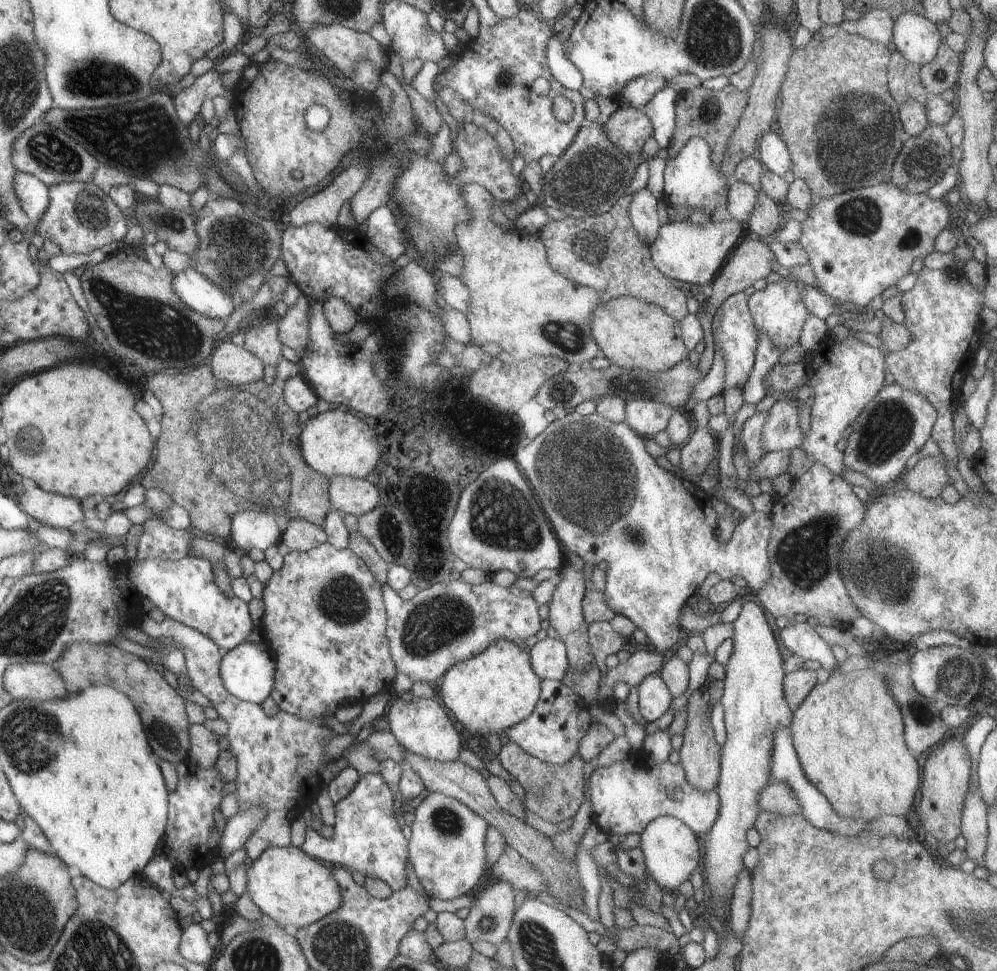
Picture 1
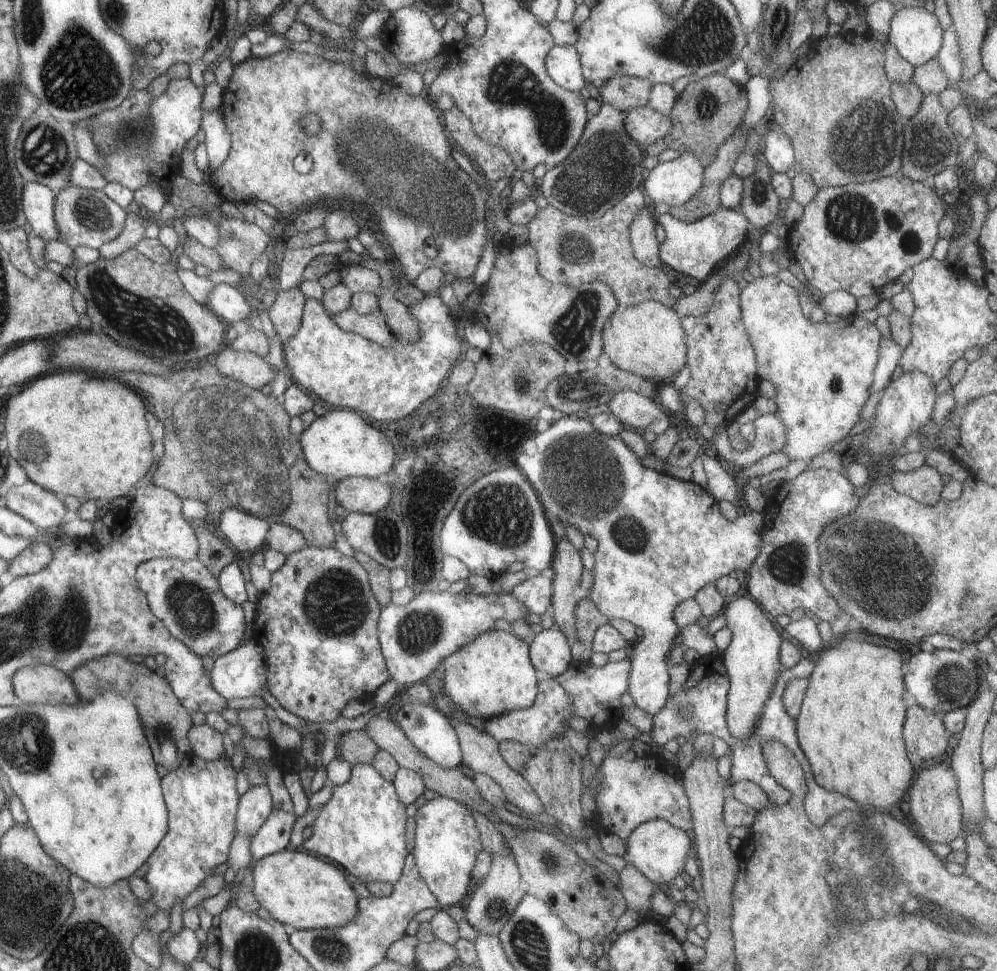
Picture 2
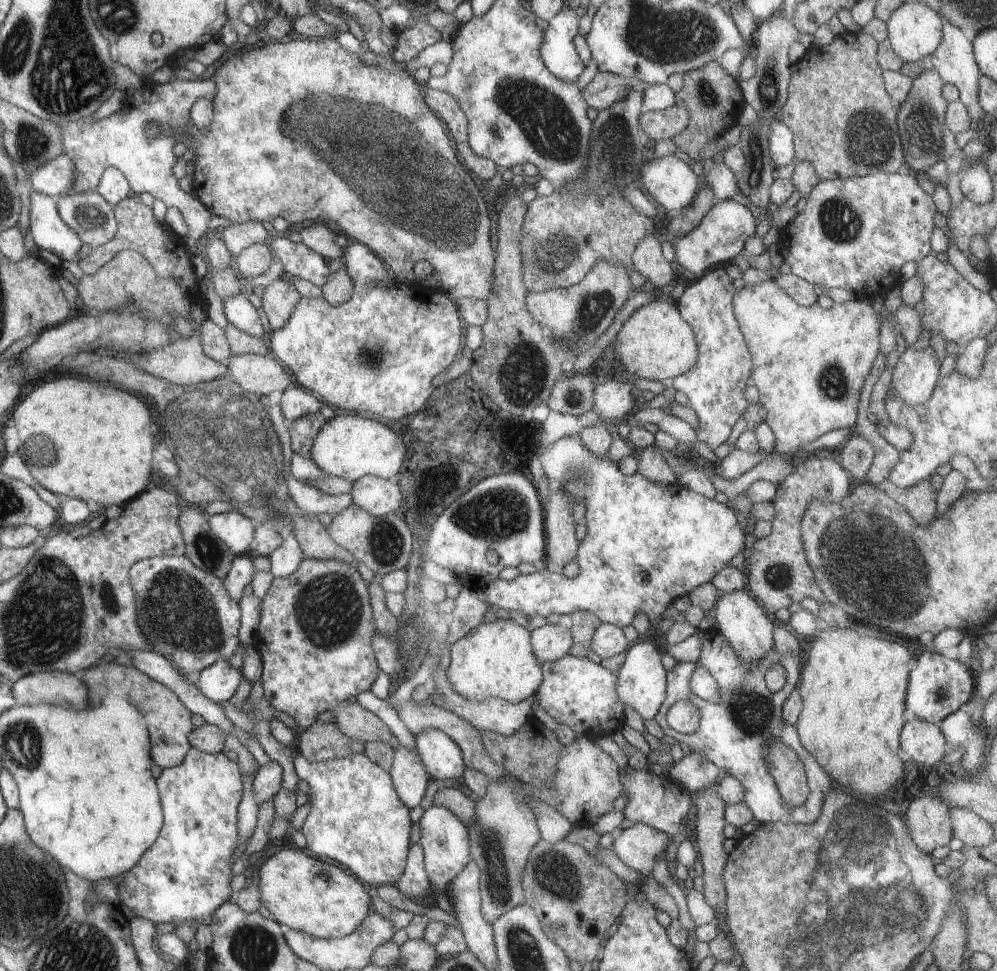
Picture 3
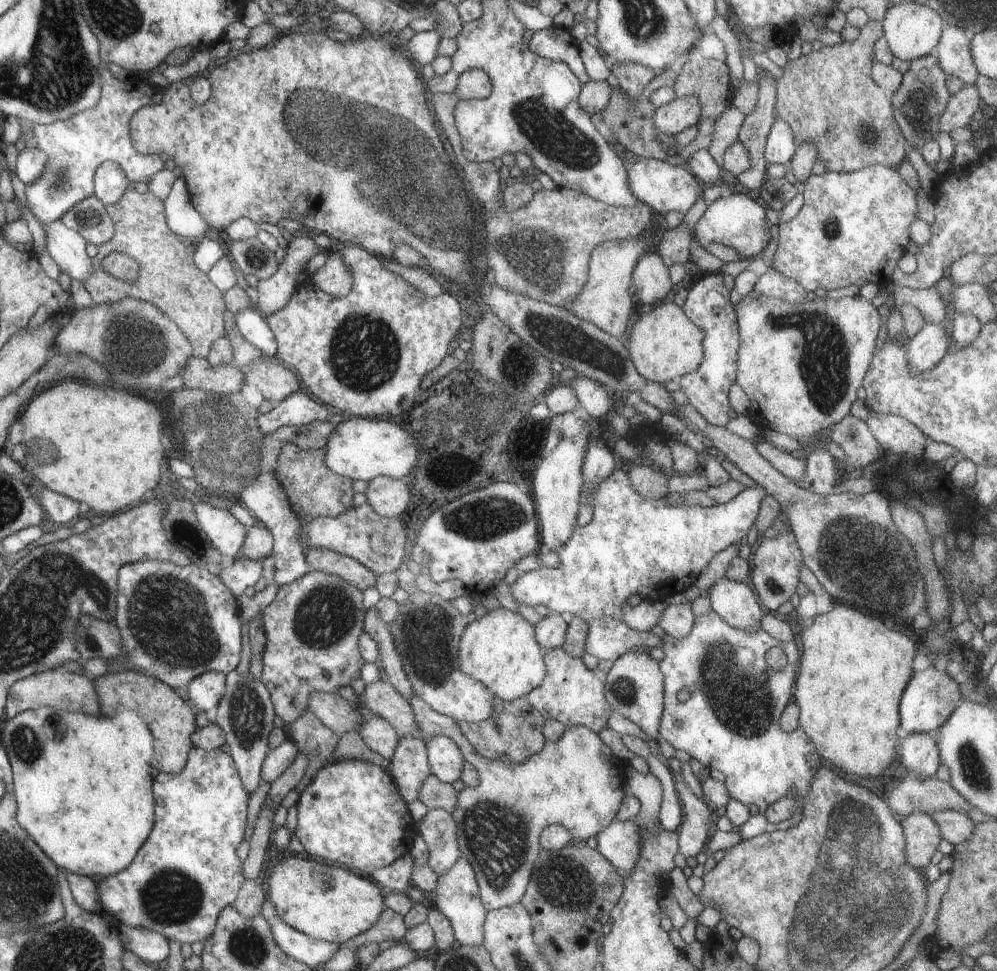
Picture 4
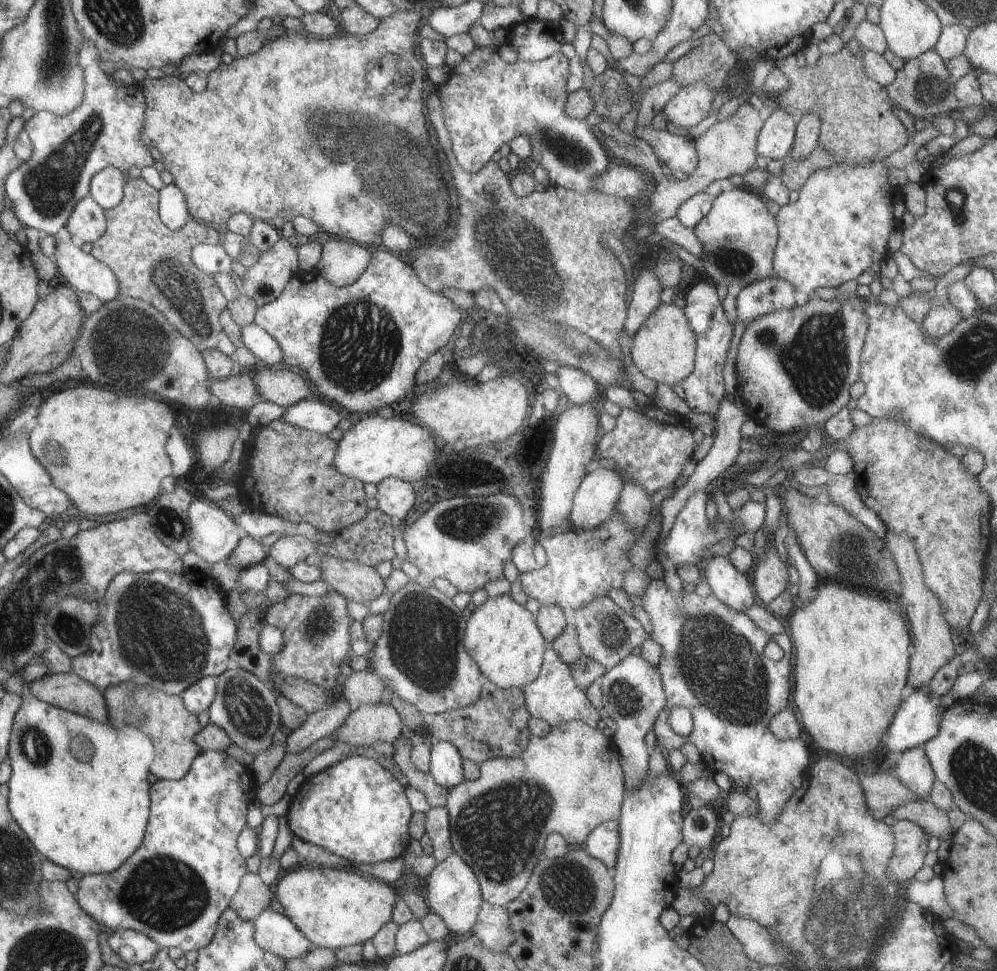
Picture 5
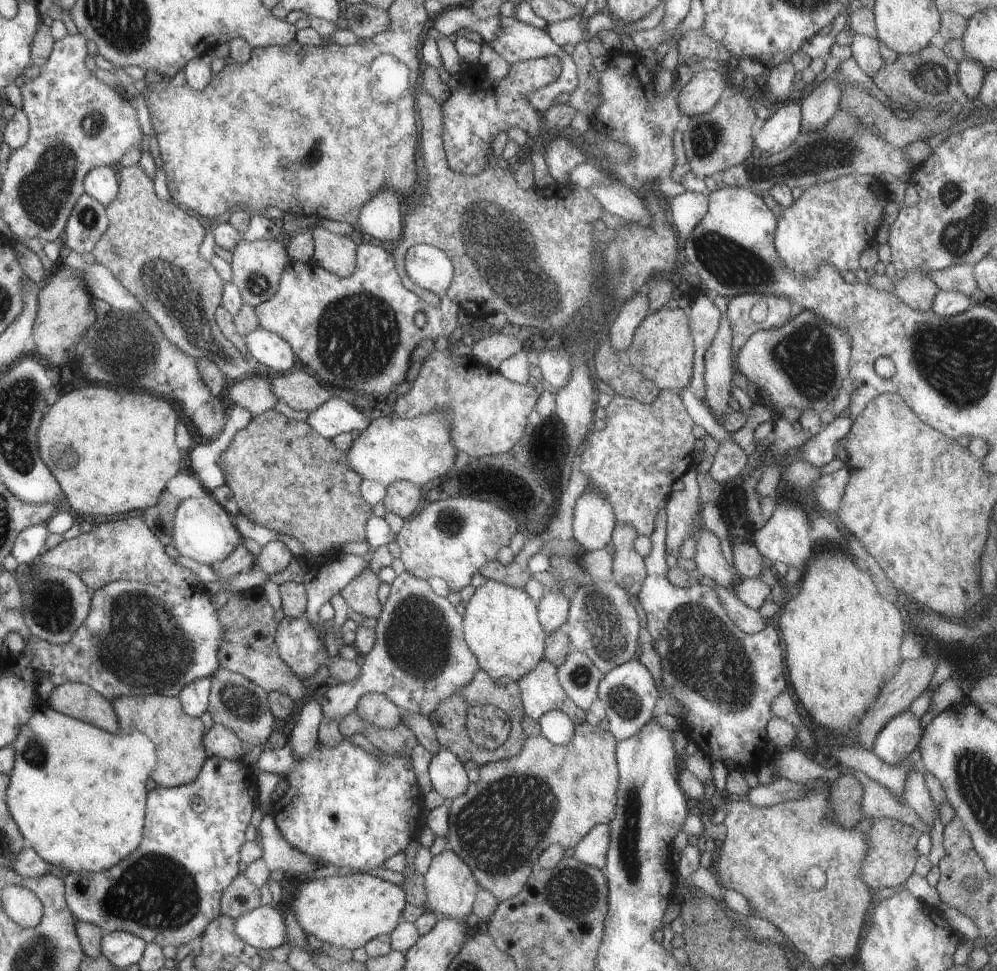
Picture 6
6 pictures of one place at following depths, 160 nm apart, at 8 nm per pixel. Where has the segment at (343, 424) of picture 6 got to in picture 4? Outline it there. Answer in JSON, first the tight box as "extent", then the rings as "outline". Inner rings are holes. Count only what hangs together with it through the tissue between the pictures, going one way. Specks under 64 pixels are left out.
{"extent":[260,391,339,435],"outline":[[[298,391],[275,404],[268,414],[260,414],[260,430],[268,435],[282,426],[306,426],[312,422],[326,422],[335,413],[339,411],[332,406],[320,404],[308,394]]]}

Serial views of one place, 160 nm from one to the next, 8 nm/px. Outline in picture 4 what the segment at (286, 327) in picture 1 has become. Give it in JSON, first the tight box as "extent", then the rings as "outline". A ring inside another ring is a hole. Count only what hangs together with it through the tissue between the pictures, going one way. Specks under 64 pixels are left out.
{"extent":[256,234,323,316],"outline":[[[302,234],[296,236],[286,248],[286,255],[281,263],[277,263],[278,270],[258,282],[258,305],[256,309],[266,316],[275,314],[290,302],[292,294],[297,290],[298,277],[305,272],[308,260],[323,249],[310,236]]]}

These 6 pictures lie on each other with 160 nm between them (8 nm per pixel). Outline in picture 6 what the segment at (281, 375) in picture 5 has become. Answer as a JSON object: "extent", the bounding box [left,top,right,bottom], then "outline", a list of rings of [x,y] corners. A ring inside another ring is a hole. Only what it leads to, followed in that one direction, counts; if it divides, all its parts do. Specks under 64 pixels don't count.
{"extent":[270,368,330,414],"outline":[[[304,368],[276,376],[270,385],[278,401],[285,402],[296,411],[309,414],[322,407],[330,398],[328,388],[320,386],[320,382],[308,372],[304,372]]]}

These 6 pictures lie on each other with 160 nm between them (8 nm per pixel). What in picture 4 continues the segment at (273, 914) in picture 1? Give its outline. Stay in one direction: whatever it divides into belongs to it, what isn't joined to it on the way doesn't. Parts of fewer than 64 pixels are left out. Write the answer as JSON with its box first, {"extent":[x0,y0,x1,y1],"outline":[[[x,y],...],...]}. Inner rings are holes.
{"extent":[268,856,385,945],"outline":[[[288,856],[272,868],[268,896],[280,920],[314,939],[342,945],[364,934],[383,916],[385,900],[378,884],[335,865]]]}

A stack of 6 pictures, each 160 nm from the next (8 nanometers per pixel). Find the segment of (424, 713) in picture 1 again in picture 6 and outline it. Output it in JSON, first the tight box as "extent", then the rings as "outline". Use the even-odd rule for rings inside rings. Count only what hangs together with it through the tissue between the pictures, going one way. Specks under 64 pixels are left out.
{"extent":[429,748,470,803],"outline":[[[440,748],[429,765],[433,789],[449,803],[467,792],[470,786],[463,763],[448,748]]]}

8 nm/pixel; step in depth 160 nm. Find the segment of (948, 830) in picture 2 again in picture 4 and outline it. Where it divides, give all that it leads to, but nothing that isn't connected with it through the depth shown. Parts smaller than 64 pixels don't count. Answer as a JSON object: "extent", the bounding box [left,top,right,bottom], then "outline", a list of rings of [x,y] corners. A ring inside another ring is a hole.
{"extent":[900,813,943,871],"outline":[[[913,813],[900,822],[902,826],[905,848],[904,856],[908,866],[914,870],[924,871],[931,863],[940,841],[943,839],[938,824],[928,813]]]}

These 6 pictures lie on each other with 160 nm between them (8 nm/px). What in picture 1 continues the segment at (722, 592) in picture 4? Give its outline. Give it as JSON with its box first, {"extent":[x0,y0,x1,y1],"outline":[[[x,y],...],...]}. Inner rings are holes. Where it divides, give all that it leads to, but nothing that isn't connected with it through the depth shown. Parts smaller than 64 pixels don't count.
{"extent":[701,600,793,922],"outline":[[[748,600],[743,604],[742,611],[733,621],[734,650],[730,661],[725,666],[726,678],[724,678],[724,695],[720,705],[724,710],[726,723],[726,743],[721,746],[720,775],[715,792],[719,797],[719,814],[714,825],[709,829],[706,836],[701,837],[703,878],[710,890],[710,912],[714,913],[718,922],[729,914],[731,899],[738,882],[740,872],[745,868],[743,859],[749,850],[747,832],[755,826],[761,807],[759,806],[759,795],[771,782],[771,765],[775,733],[779,727],[790,727],[793,719],[793,710],[788,707],[783,692],[783,681],[785,670],[783,669],[783,658],[778,648],[778,642],[774,638],[774,632],[768,625],[769,615],[757,602]]]}

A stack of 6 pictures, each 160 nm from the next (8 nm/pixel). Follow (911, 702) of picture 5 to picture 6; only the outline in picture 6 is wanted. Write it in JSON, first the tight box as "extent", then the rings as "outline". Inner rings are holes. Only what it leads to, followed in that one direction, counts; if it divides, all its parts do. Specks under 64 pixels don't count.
{"extent":[871,712,922,765],"outline":[[[912,712],[898,714],[880,730],[871,751],[882,762],[898,765],[917,749],[922,734],[922,724]]]}

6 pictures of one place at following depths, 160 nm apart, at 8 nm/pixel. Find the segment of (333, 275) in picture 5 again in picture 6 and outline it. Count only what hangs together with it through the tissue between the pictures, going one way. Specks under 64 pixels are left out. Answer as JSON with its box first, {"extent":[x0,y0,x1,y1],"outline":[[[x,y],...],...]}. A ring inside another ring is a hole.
{"extent":[311,226,357,278],"outline":[[[322,226],[314,228],[311,236],[314,240],[312,264],[338,274],[340,278],[348,278],[354,272],[357,248],[354,240],[348,235],[334,234]]]}

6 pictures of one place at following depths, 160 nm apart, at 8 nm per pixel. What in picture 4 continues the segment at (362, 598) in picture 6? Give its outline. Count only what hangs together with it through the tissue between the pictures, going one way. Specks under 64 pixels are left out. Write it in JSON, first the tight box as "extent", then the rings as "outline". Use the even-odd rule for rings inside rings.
{"extent":[306,548,377,591],"outline":[[[312,548],[306,554],[306,561],[311,571],[320,570],[326,574],[334,574],[344,582],[351,583],[360,591],[376,586],[377,575],[370,568],[348,556],[337,554],[326,548]]]}

